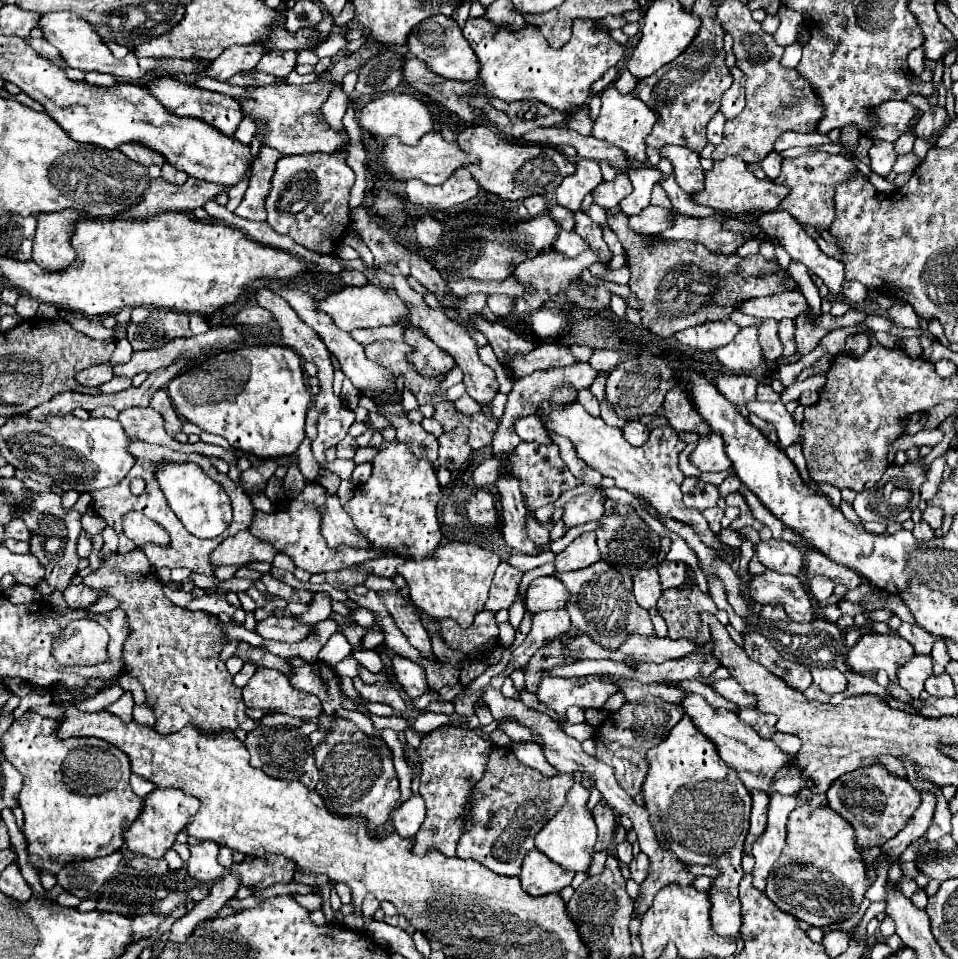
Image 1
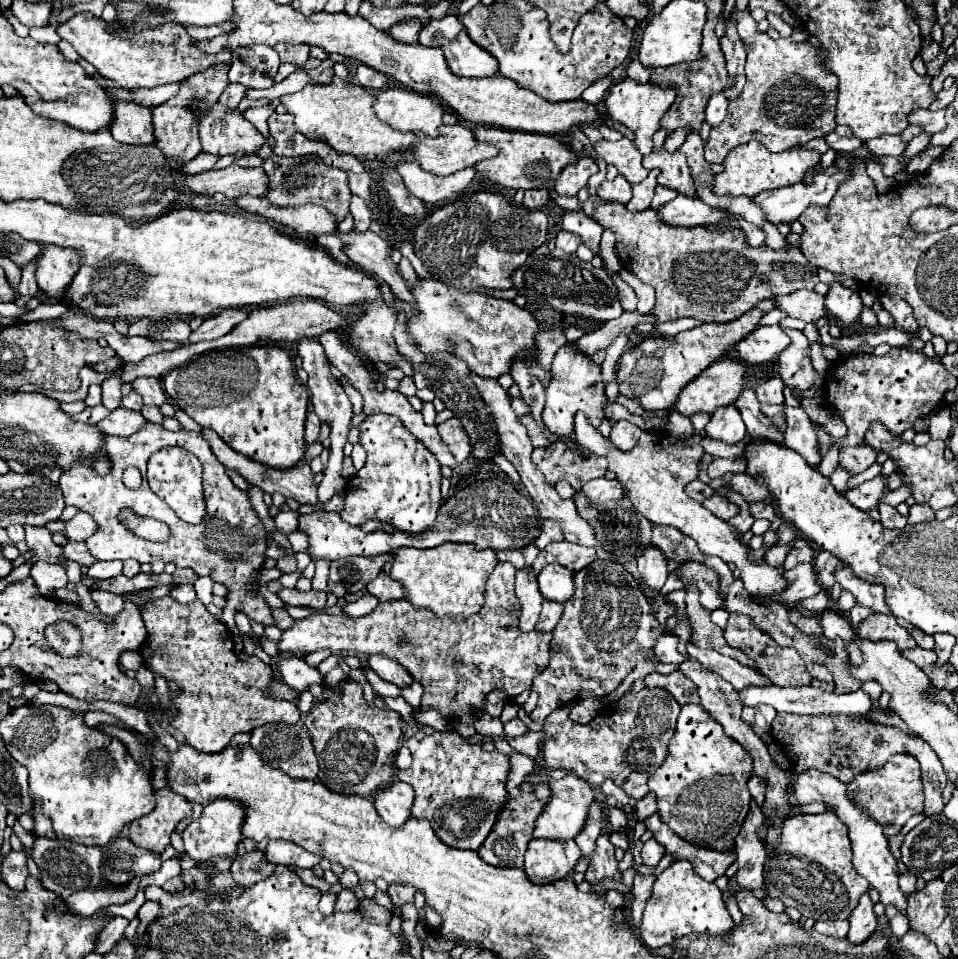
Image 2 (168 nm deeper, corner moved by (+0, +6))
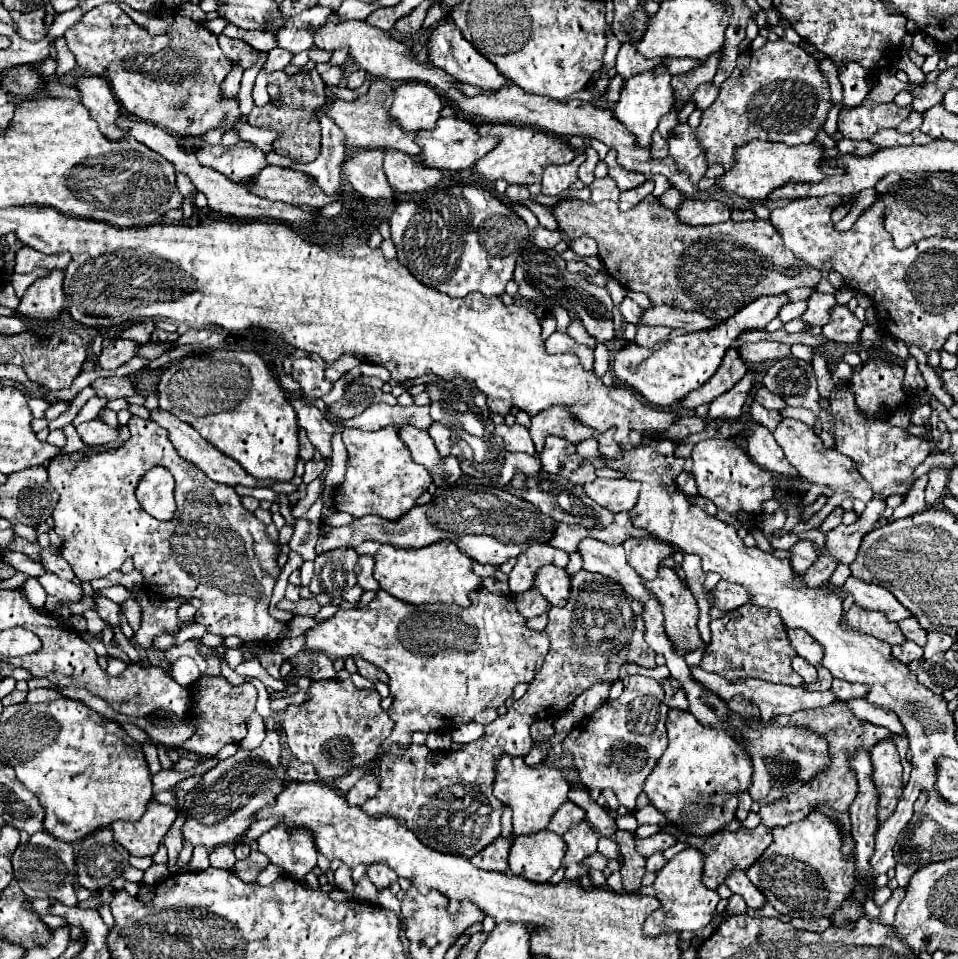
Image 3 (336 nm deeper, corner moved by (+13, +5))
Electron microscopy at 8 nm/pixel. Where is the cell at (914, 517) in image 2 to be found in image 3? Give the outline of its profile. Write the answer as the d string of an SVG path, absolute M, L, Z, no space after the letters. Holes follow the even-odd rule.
M922 474L918 480L916 480L916 486L906 494L904 502L894 510L894 518L906 518L906 516L912 516L916 512L922 512L926 508L924 504L924 486L928 482L928 475Z

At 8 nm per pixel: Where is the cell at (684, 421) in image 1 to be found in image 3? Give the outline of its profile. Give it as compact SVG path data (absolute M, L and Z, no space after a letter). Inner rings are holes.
M730 348L720 364L720 368L716 370L716 374L704 382L704 386L692 390L690 394L686 394L682 400L680 400L680 406L682 408L698 408L702 404L710 404L714 398L726 394L728 390L734 388L734 384L738 380L742 380L742 376L748 372L748 366L742 362L742 358L738 356L738 350L736 348Z

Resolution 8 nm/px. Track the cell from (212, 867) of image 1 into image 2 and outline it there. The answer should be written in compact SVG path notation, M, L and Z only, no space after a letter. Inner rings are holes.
M229 799L211 801L207 807L203 807L201 817L191 821L187 829L181 833L185 843L185 853L195 861L233 857L237 845L245 839L241 835L241 821L245 821L245 805L237 805L237 801L229 801Z

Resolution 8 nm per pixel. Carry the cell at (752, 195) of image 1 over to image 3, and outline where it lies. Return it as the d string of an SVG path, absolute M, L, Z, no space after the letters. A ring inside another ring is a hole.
M752 140L736 148L736 160L734 160L736 166L718 176L716 186L748 200L764 200L774 188L786 182L820 182L820 178L824 178L824 170L818 168L820 158L822 158L822 148L816 142L790 148L778 142Z

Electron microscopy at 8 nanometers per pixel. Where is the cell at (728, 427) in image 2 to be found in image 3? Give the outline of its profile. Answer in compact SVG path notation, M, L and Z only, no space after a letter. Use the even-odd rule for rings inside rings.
M748 372L728 394L724 394L722 398L716 398L710 404L708 418L710 420L736 420L742 414L742 406L752 388L752 376L754 374Z

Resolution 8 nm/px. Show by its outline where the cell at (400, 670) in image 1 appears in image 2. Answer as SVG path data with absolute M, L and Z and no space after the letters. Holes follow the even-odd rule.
M371 655L369 665L381 679L385 679L397 687L407 687L413 683L413 677L405 671L405 667L401 667L397 661L393 661L385 655Z

